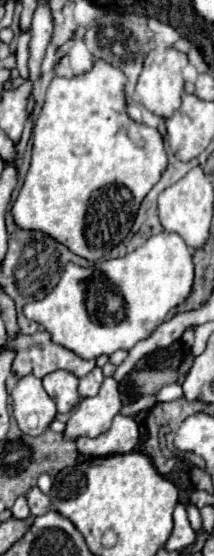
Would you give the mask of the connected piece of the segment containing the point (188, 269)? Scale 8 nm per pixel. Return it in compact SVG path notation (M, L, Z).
M160 232L156 236L150 236L140 248L126 256L104 260L88 268L82 268L74 262L66 264L66 270L56 288L42 300L26 304L24 314L26 318L38 322L40 328L46 330L56 344L72 350L80 358L90 360L102 354L110 356L116 350L128 352L136 346L136 342L146 340L166 320L166 316L188 298L194 282L192 256L195 250L186 246L180 234Z

